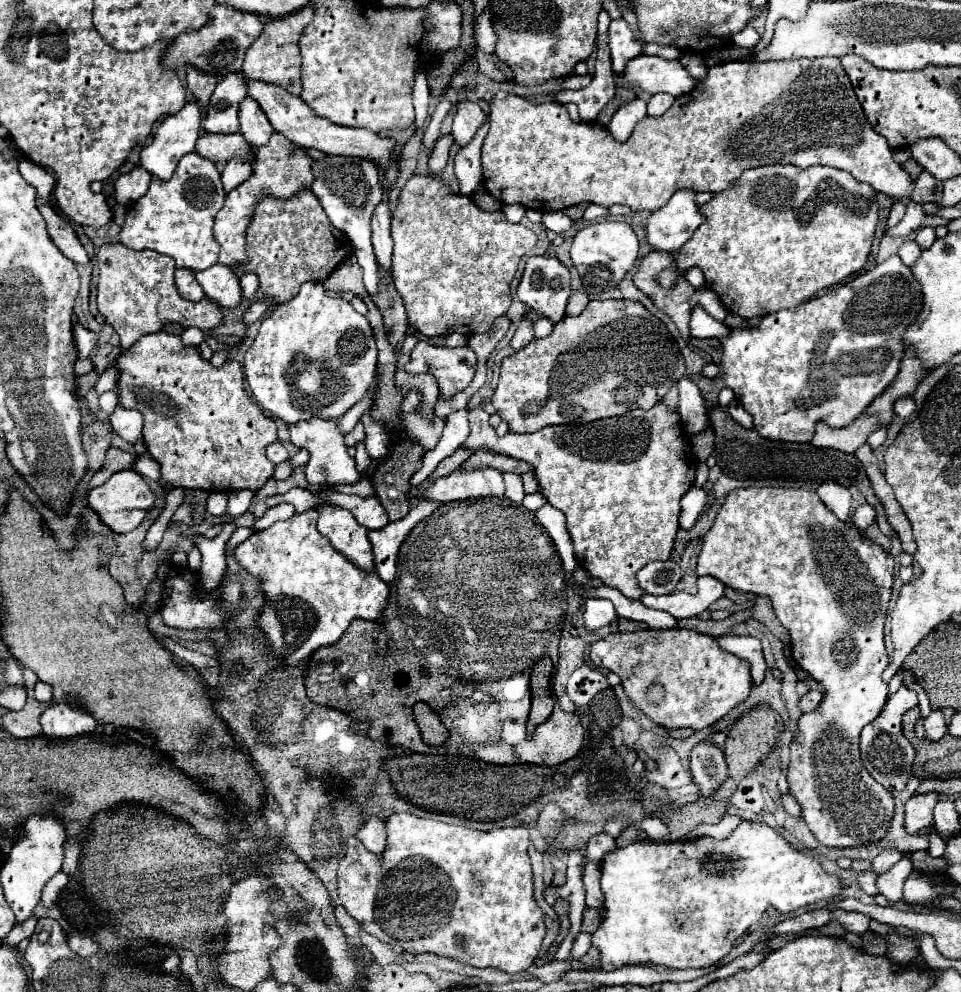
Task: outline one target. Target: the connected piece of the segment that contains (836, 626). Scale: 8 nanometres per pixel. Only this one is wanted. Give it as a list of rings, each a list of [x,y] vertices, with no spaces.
[[[749,487],[733,489],[711,529],[703,537],[695,575],[717,577],[731,589],[767,595],[777,619],[791,635],[795,663],[817,679],[827,691],[813,713],[799,719],[799,731],[791,743],[787,783],[791,795],[803,807],[803,819],[815,839],[825,847],[863,847],[881,841],[895,813],[893,795],[883,789],[863,767],[859,757],[859,733],[871,723],[887,701],[887,683],[881,679],[889,665],[883,645],[883,623],[895,581],[893,557],[851,523],[839,521],[811,489]]]

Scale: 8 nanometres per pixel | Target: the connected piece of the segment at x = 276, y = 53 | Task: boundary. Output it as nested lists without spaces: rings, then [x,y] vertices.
[[[303,7],[297,13],[273,19],[265,23],[261,35],[257,41],[247,49],[245,63],[243,63],[243,73],[251,79],[261,79],[265,83],[275,83],[287,89],[293,95],[301,93],[301,79],[299,79],[299,69],[301,69],[301,53],[299,53],[299,37],[303,29],[313,21],[313,9]]]

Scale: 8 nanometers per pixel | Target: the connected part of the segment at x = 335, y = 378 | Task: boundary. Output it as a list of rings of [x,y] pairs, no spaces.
[[[305,283],[297,297],[277,305],[277,309],[263,319],[253,345],[245,353],[243,371],[261,407],[281,417],[285,423],[297,423],[311,417],[341,417],[357,401],[361,401],[365,391],[375,383],[375,337],[367,317],[359,315],[349,301],[327,293],[321,283]]]

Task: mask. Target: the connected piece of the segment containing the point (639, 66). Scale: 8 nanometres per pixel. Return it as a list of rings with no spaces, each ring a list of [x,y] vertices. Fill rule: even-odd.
[[[639,55],[637,59],[629,61],[627,71],[621,75],[635,81],[643,91],[655,93],[669,93],[673,97],[685,95],[693,91],[697,79],[681,65],[679,59],[667,61],[661,57],[647,57]]]

